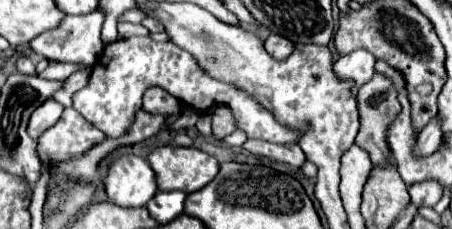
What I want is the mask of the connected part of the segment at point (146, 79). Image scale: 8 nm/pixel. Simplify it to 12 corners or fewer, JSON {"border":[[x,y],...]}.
{"border":[[169,41],[105,45],[77,109],[121,137],[149,87],[195,111],[227,105],[249,139],[297,143],[253,97]]}

